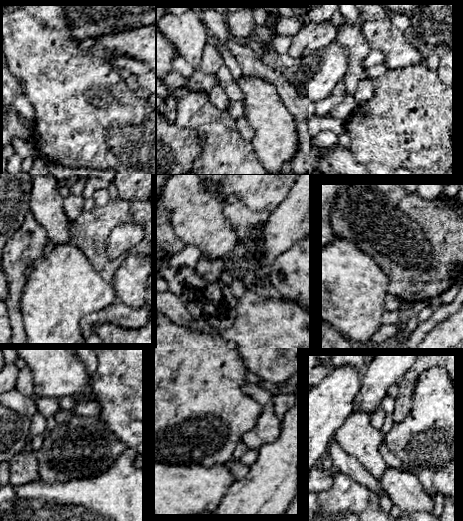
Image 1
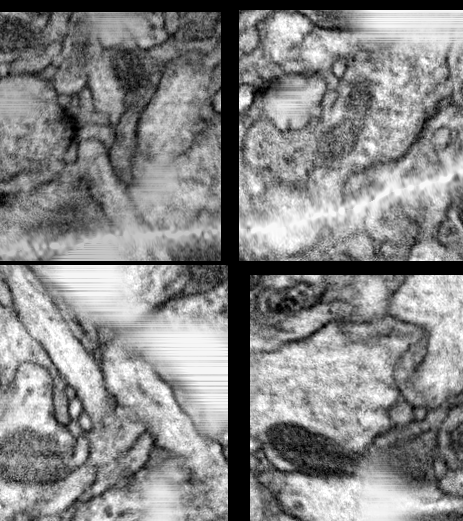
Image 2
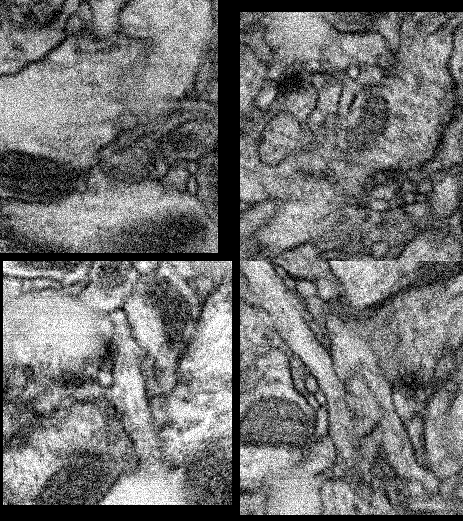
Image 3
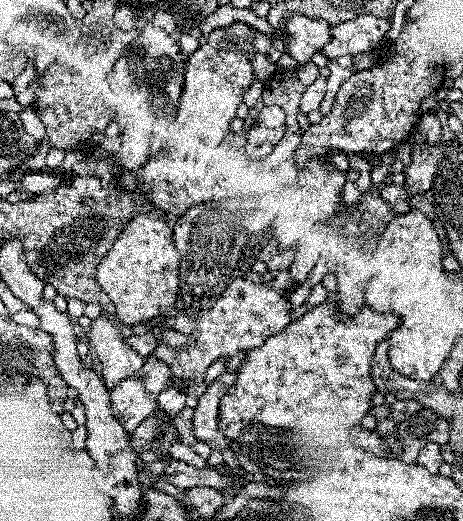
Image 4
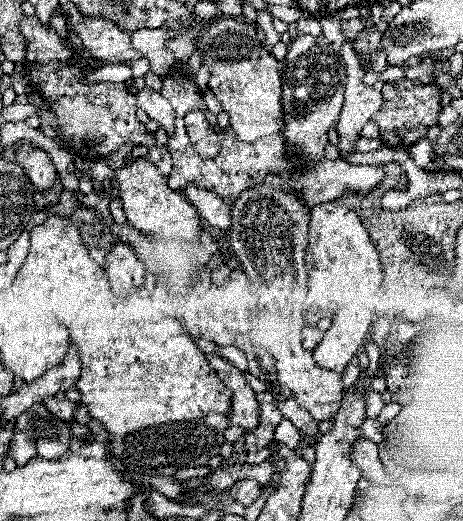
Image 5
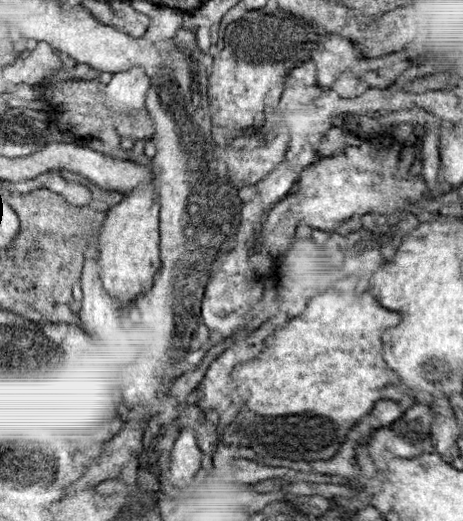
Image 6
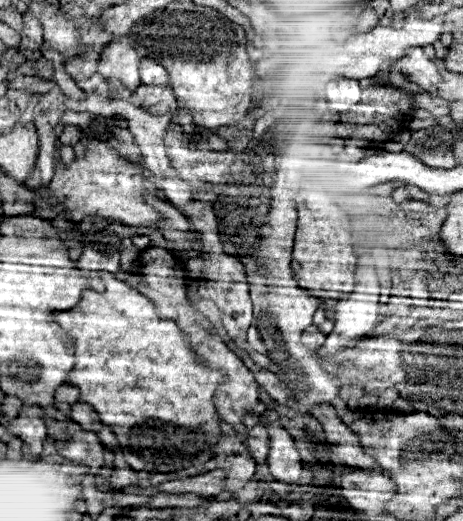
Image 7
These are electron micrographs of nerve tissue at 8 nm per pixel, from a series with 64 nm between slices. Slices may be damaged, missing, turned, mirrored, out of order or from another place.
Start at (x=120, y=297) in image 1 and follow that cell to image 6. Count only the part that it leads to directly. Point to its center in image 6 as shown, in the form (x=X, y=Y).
(x=363, y=260)

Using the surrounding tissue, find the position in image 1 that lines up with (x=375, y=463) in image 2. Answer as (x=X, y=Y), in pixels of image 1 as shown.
(x=107, y=456)

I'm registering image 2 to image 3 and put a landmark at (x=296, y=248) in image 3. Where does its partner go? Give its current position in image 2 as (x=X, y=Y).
(x=304, y=255)

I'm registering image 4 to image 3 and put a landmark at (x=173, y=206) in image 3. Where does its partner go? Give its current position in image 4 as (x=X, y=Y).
(x=424, y=490)

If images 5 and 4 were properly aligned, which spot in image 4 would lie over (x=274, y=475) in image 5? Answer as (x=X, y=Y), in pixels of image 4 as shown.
(x=182, y=480)

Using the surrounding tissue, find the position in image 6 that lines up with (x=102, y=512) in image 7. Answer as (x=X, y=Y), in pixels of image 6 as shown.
(x=373, y=507)

